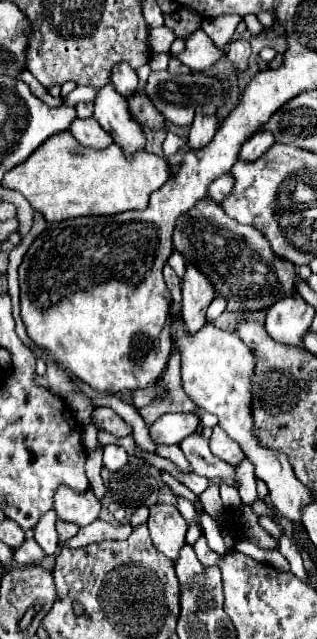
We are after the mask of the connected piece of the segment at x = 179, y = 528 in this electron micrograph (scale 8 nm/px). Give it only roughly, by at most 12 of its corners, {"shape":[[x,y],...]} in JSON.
{"shape":[[152,505],[148,529],[170,561],[186,545],[186,521],[174,505]]}

